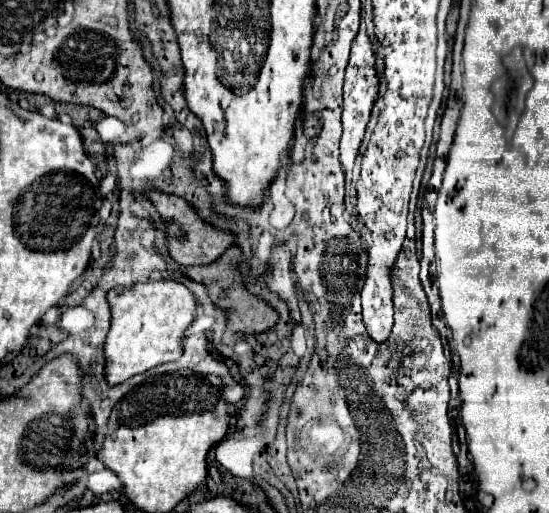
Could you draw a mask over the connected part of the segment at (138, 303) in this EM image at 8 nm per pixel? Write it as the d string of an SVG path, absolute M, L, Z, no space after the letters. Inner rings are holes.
M159 280L117 286L107 292L107 302L111 306L111 326L103 344L103 356L105 380L109 386L121 384L159 364L179 360L183 354L183 332L195 320L195 298L181 282Z

